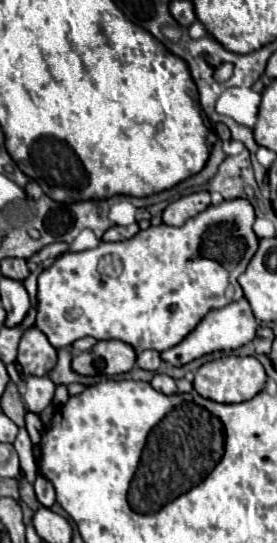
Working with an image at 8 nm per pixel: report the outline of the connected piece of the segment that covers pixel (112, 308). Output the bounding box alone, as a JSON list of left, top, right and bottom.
[34,200,258,352]

